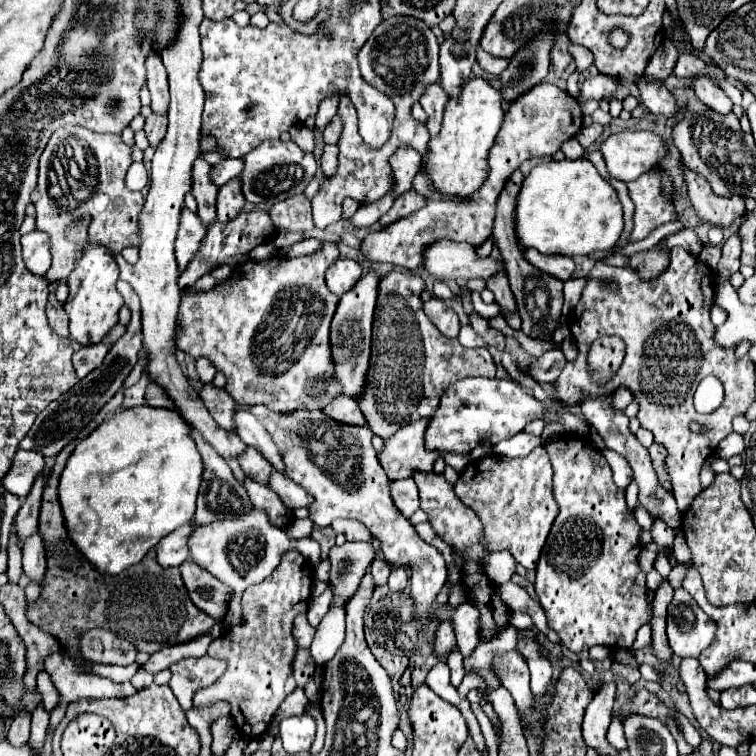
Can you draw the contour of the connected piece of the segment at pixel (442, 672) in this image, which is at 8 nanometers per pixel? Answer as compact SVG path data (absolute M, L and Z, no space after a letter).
M438 662L428 672L426 682L438 696L456 706L462 712L462 716L466 718L466 722L468 722L468 718L474 718L476 720L476 716L470 710L470 702L466 698L460 698L457 689L452 686L448 665Z

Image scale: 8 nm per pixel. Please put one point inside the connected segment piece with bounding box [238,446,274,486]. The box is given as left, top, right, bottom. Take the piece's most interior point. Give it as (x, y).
(254, 465)

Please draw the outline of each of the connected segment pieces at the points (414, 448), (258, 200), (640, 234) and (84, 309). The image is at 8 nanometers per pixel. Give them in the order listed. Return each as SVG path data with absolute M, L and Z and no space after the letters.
M416 420L400 428L392 438L384 442L382 452L378 452L378 462L384 468L388 480L412 478L416 472L430 472L434 460L440 454L428 454L424 450L424 426L428 420Z
M260 142L244 156L244 170L240 172L240 190L250 204L274 206L280 200L302 194L308 182L316 174L316 160L312 154L304 154L294 142Z
M656 170L642 174L634 182L628 182L628 194L636 206L634 228L628 242L644 240L660 224L676 220L674 204L660 194L660 176Z
M86 250L76 264L76 270L68 278L70 296L66 302L66 314L70 318L70 340L88 346L102 342L112 326L118 322L118 310L122 308L124 300L122 294L116 290L118 282L118 266L110 250Z

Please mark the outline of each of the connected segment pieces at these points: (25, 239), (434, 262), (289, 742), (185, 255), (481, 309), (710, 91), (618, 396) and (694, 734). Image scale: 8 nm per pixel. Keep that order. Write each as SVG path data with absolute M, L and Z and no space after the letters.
M38 230L22 236L22 260L32 274L44 276L50 268L50 236Z
M436 242L428 254L424 254L424 268L434 278L452 278L452 280L472 280L490 276L504 270L504 262L494 258L478 258L474 248L466 242Z
M310 714L290 716L280 722L280 738L290 754L310 750L316 734L316 722Z
M182 208L180 230L176 236L176 262L180 272L184 272L188 264L194 260L200 242L204 240L204 234L206 234L206 226L200 222L200 218L188 208Z
M472 292L472 304L474 304L474 310L476 310L482 318L494 318L494 316L500 314L498 304L484 304L478 292Z
M696 76L692 82L692 90L694 94L712 110L720 112L720 114L728 114L732 110L732 100L724 94L724 90L718 86L718 82L714 82L710 76Z
M620 388L618 392L614 392L614 398L612 398L612 405L616 410L624 410L628 404L632 402L632 396L628 394L628 390Z
M676 709L677 712L677 720L678 720L678 725L682 733L684 734L684 738L686 742L693 748L697 748L700 743L701 743L701 736L700 732L690 724L688 718L684 718L684 715L681 714Z

